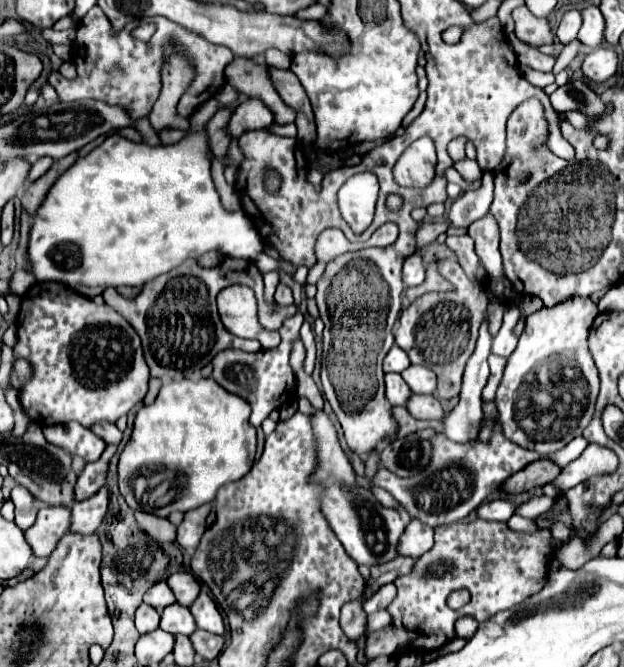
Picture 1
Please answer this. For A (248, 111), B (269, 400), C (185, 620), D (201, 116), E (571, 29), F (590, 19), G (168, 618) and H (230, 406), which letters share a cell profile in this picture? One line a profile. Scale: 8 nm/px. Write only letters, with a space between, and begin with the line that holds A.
A
B
C G
D
E
F
H

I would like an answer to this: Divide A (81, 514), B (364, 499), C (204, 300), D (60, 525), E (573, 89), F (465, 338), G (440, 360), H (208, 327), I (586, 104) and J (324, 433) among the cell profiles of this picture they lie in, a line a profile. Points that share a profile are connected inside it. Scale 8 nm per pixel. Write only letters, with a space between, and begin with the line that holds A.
A
B J
C H
D
E I
F G

